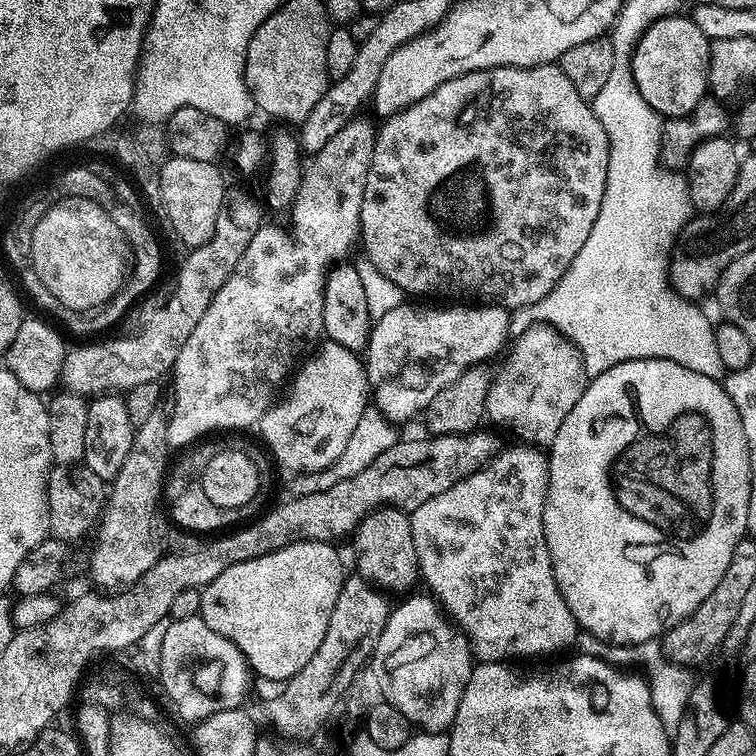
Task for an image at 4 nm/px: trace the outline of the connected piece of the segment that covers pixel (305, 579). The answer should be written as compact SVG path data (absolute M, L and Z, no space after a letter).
M303 540L222 570L202 589L199 616L214 634L222 634L238 646L255 675L286 682L310 662L326 638L326 625L345 579L346 571L331 543Z

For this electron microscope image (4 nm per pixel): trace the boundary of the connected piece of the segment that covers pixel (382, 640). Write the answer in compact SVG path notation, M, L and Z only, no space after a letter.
M428 594L416 595L401 599L404 601L389 611L386 626L376 643L376 651L370 657L370 668L376 671L376 684L387 704L406 714L406 718L419 731L443 733L451 729L458 714L458 702L462 702L466 682L474 667L474 653L467 639L453 627L435 599Z

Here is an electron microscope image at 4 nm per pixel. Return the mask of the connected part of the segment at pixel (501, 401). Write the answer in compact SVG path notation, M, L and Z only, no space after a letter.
M543 322L529 325L515 337L514 342L519 344L520 348L513 343L507 349L508 357L500 369L495 369L492 385L486 394L484 410L487 419L517 432L522 439L529 440L532 444L551 445L558 430L562 430L562 426L566 424L566 414L570 414L570 410L578 406L578 402L583 400L584 392L588 389L590 377L584 369L584 359L572 340L561 335L552 325Z

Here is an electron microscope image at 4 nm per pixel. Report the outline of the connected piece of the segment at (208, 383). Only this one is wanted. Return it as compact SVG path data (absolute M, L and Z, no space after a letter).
M364 114L357 115L322 150L315 152L303 169L301 184L290 207L292 232L268 223L259 228L254 238L250 238L250 246L246 246L246 254L242 254L234 274L226 278L222 290L206 306L206 314L194 326L194 334L186 338L186 346L182 346L176 359L172 412L168 416L168 442L173 449L187 449L199 441L196 440L199 436L219 428L259 425L265 410L274 403L276 387L293 375L305 353L324 336L324 284L330 269L341 263L352 247L357 247L362 194L374 158L377 131L377 125L372 125Z

